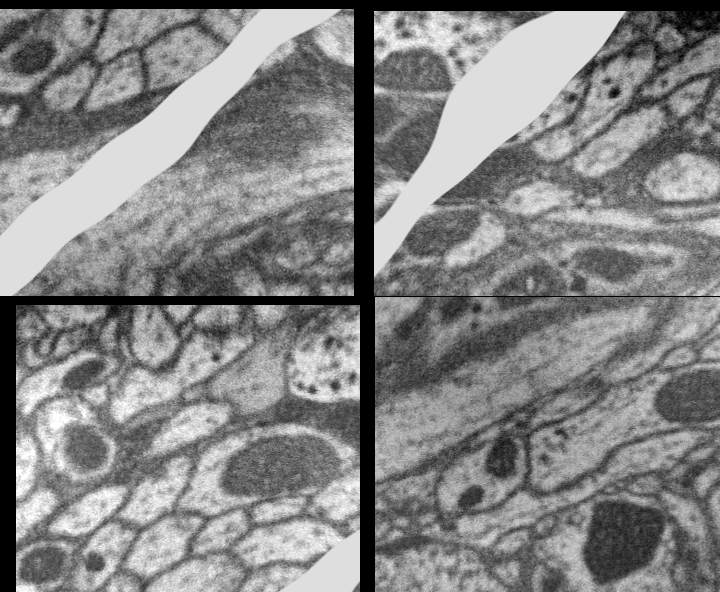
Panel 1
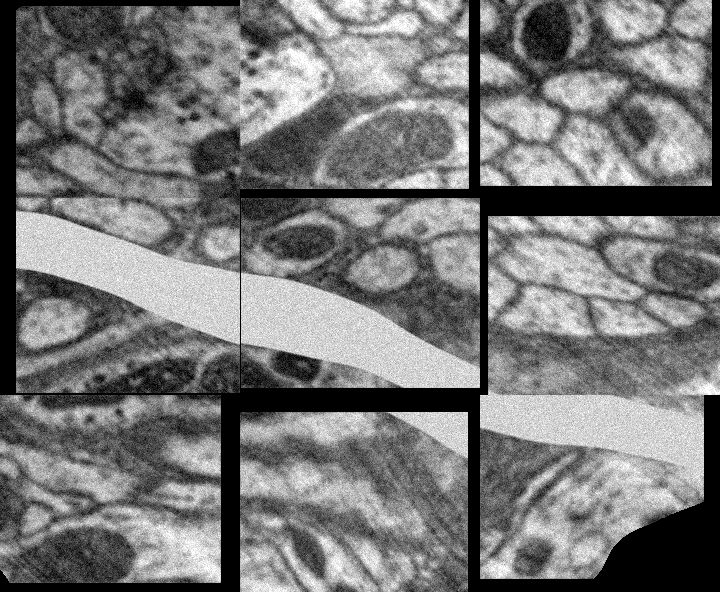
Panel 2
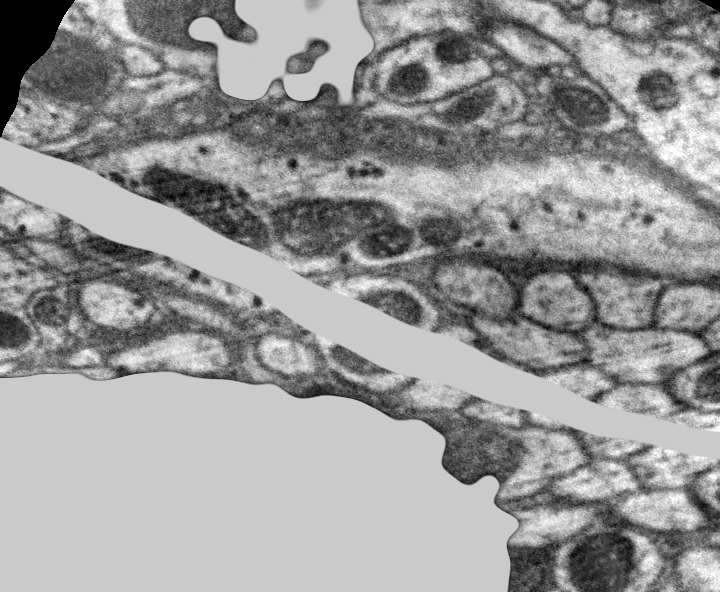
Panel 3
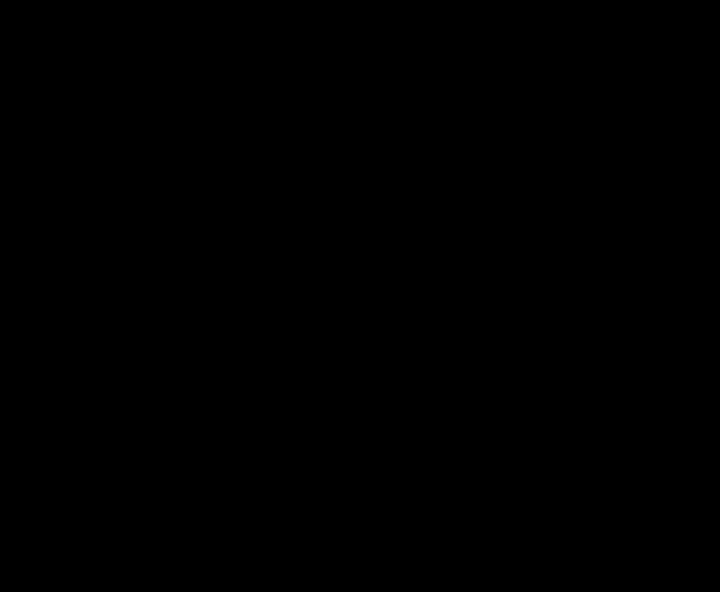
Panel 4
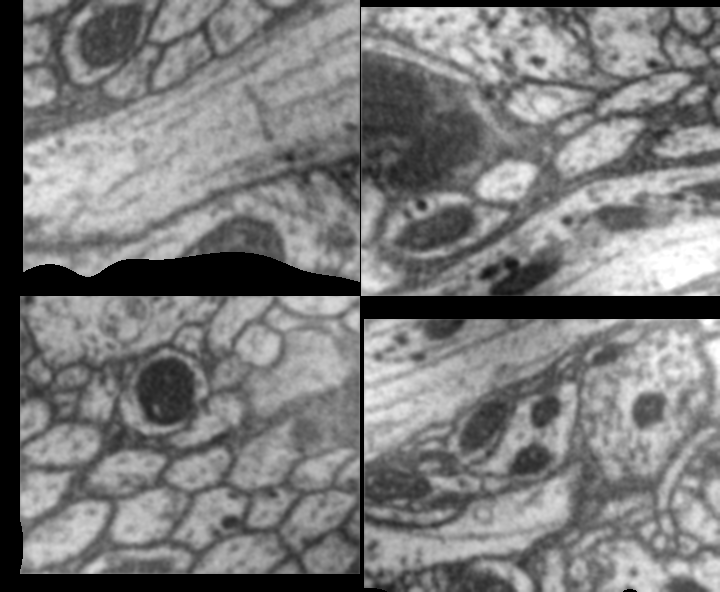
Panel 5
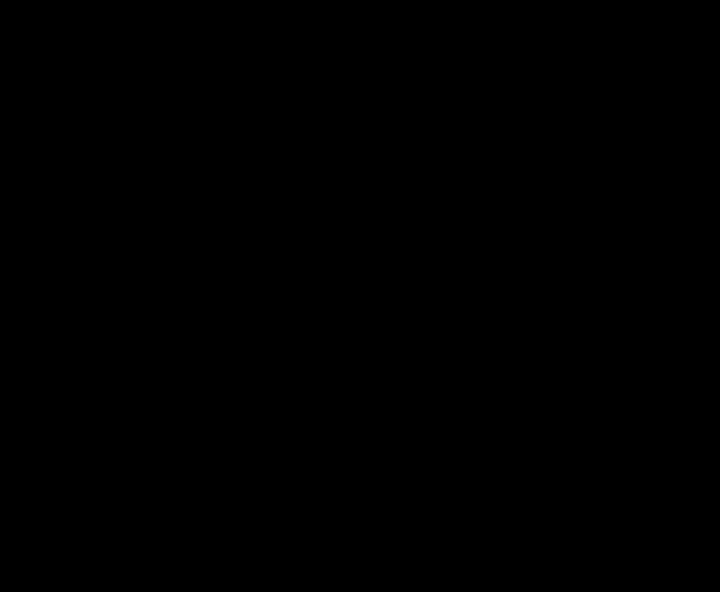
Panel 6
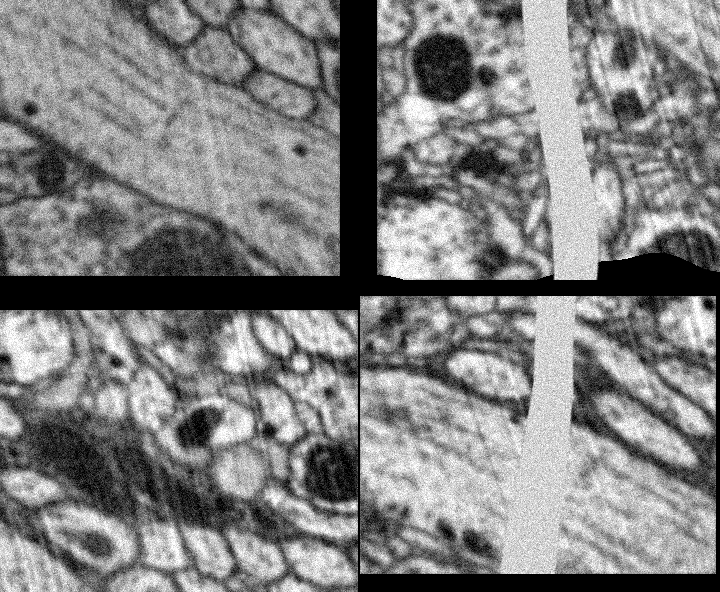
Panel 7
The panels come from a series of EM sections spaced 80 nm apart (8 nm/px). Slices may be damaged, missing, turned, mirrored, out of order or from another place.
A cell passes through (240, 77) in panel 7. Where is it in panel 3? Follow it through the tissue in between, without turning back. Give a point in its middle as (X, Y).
(628, 301)

